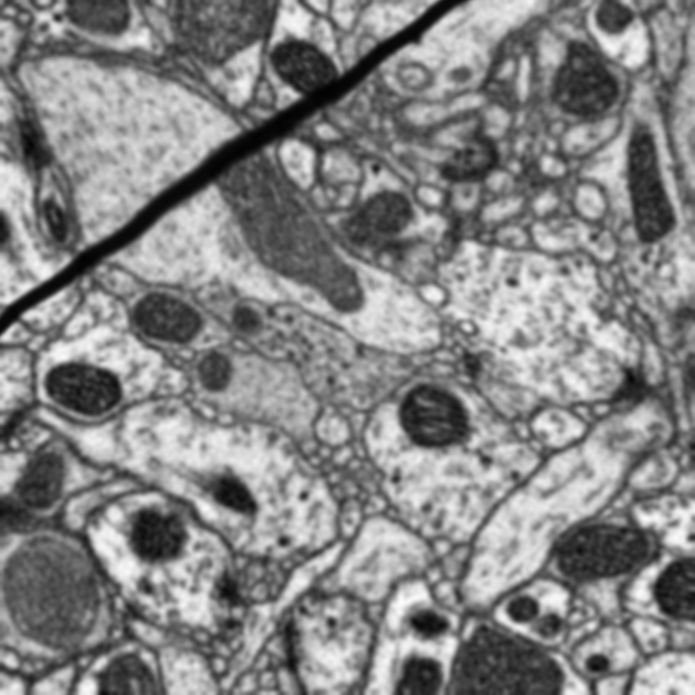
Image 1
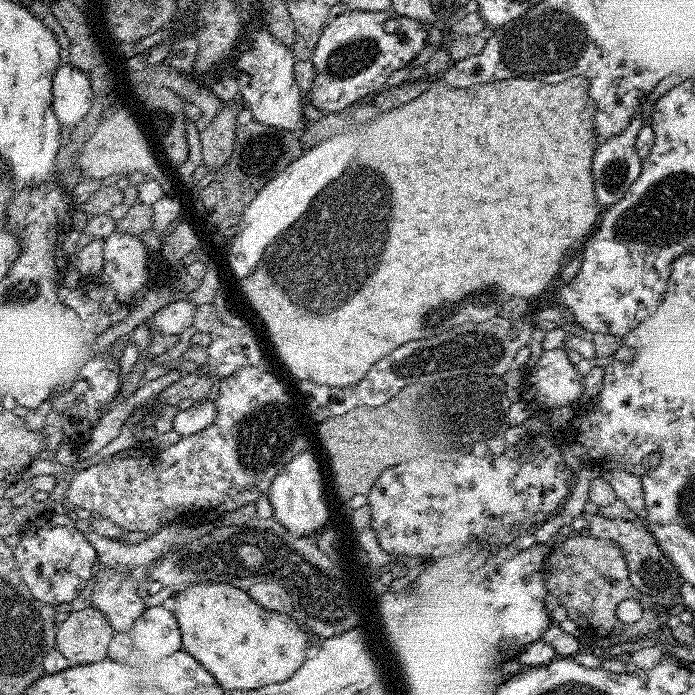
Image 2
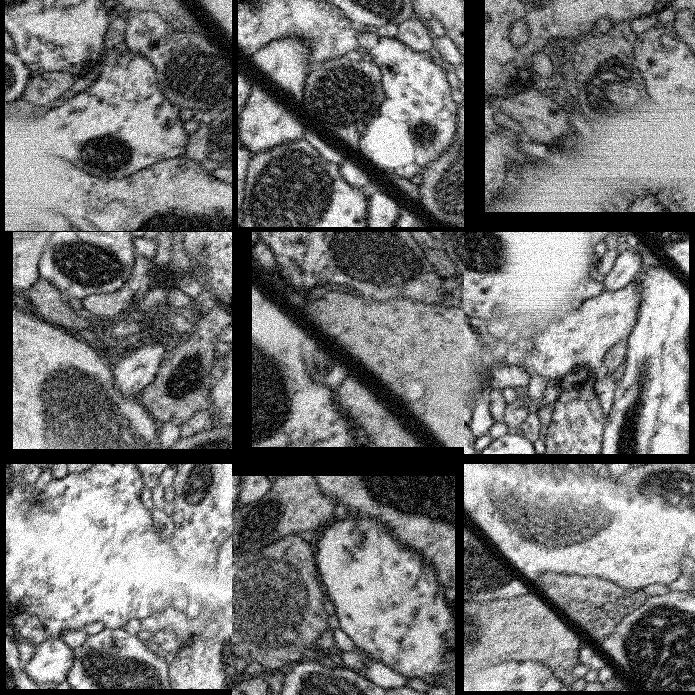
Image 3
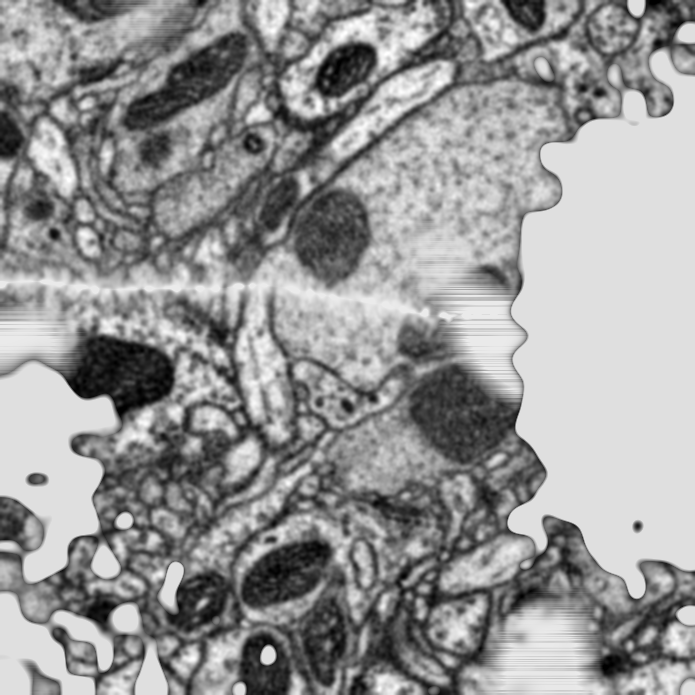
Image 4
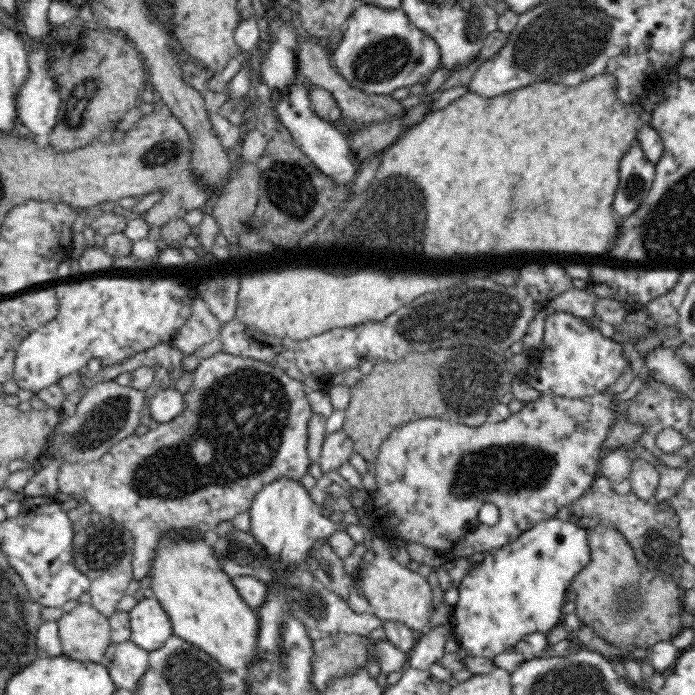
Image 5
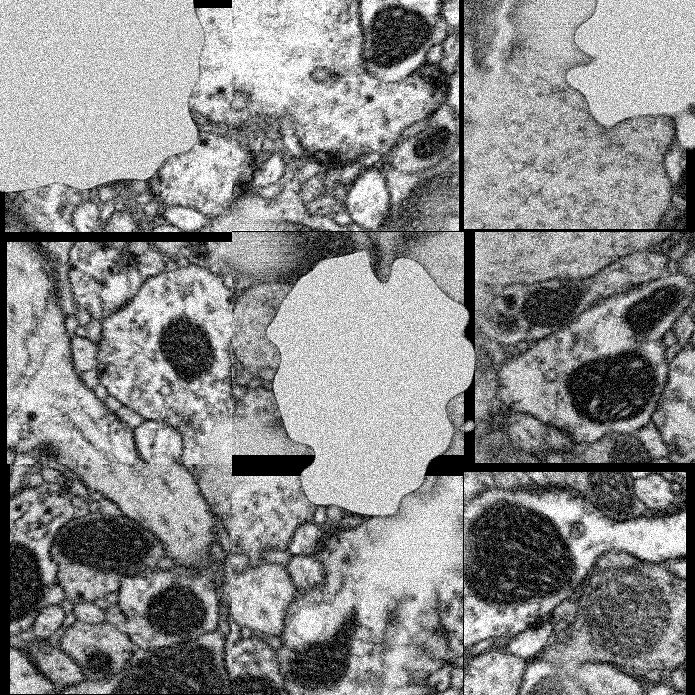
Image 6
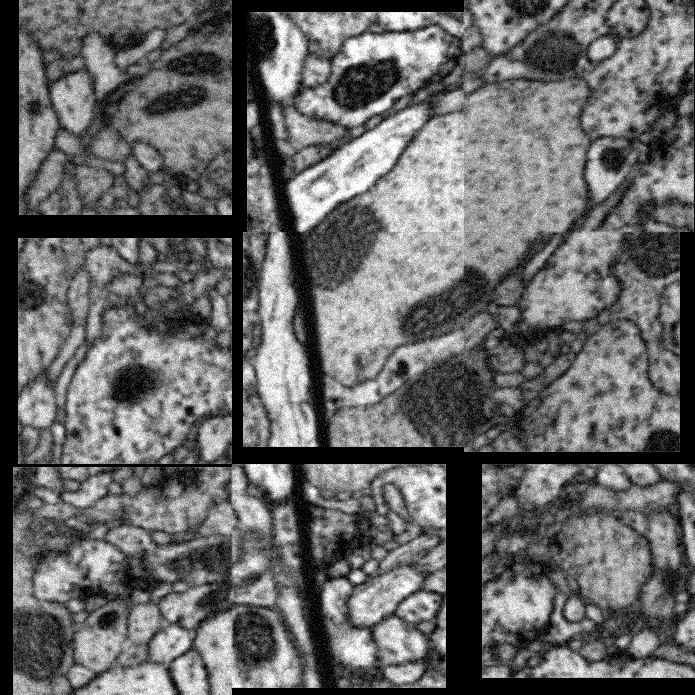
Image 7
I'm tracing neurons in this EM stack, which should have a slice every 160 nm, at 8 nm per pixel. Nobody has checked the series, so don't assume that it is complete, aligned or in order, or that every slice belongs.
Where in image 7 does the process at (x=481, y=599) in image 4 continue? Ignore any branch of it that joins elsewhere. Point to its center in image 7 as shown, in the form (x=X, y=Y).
(x=421, y=606)

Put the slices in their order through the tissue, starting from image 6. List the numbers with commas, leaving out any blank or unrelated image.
6, 1, 3, 5, 2, 7, 4

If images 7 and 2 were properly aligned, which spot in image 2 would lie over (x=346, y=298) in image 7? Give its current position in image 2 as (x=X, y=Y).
(x=342, y=309)

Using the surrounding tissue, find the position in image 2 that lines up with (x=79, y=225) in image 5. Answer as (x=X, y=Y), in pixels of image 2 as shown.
(x=92, y=200)

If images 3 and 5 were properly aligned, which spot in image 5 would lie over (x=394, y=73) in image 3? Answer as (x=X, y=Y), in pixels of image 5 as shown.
(x=50, y=519)

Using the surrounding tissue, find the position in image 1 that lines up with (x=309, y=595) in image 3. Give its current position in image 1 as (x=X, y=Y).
(x=90, y=578)

